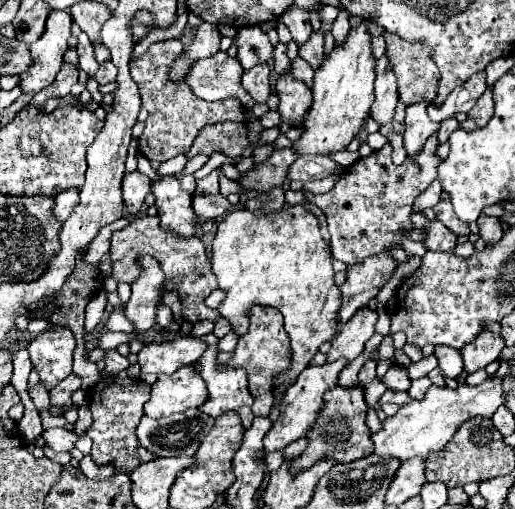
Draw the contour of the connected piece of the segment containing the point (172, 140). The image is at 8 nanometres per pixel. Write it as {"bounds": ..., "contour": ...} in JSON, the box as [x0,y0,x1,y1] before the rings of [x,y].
{"bounds":[130,40,246,162],"contour":[[[162,40],[152,44],[138,60],[130,62],[130,74],[134,82],[138,84],[140,96],[142,96],[142,106],[150,112],[146,124],[144,124],[144,134],[138,140],[140,152],[148,160],[156,162],[166,162],[178,154],[186,154],[198,132],[208,126],[208,124],[218,124],[218,122],[246,122],[246,108],[240,104],[236,98],[226,98],[218,102],[204,102],[198,100],[194,94],[190,94],[190,88],[186,88],[186,82],[172,82],[168,78],[170,64],[176,60],[176,56],[182,52],[184,44],[180,40]]]}

